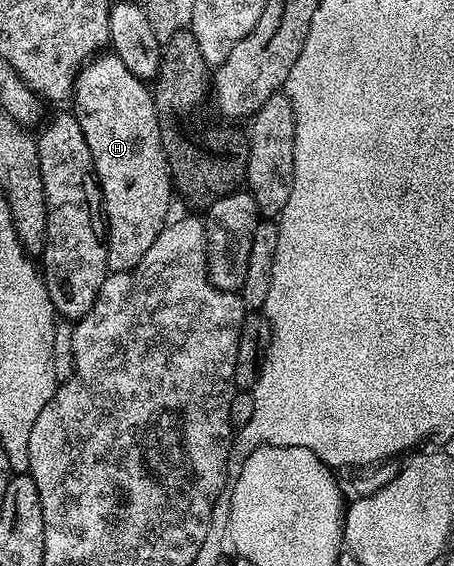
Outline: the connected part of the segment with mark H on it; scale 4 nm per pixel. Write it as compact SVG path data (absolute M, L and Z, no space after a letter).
M102 52L89 59L80 70L77 71L77 81L75 83L75 97L72 99L72 113L77 115L79 120L79 128L83 128L83 136L87 140L87 148L91 148L91 156L93 157L93 173L97 176L97 185L101 188L101 201L103 203L103 217L107 227L107 264L109 270L116 272L118 270L130 270L139 264L139 260L143 260L143 256L147 256L147 248L151 248L151 244L155 244L155 240L159 236L159 232L170 221L169 205L175 199L175 191L173 189L173 180L169 176L169 161L165 159L165 149L161 143L161 134L159 124L156 118L156 108L154 106L154 91L147 85L146 79L140 78L132 74L127 68L127 64L123 64L123 60L119 60L119 56L112 52Z

